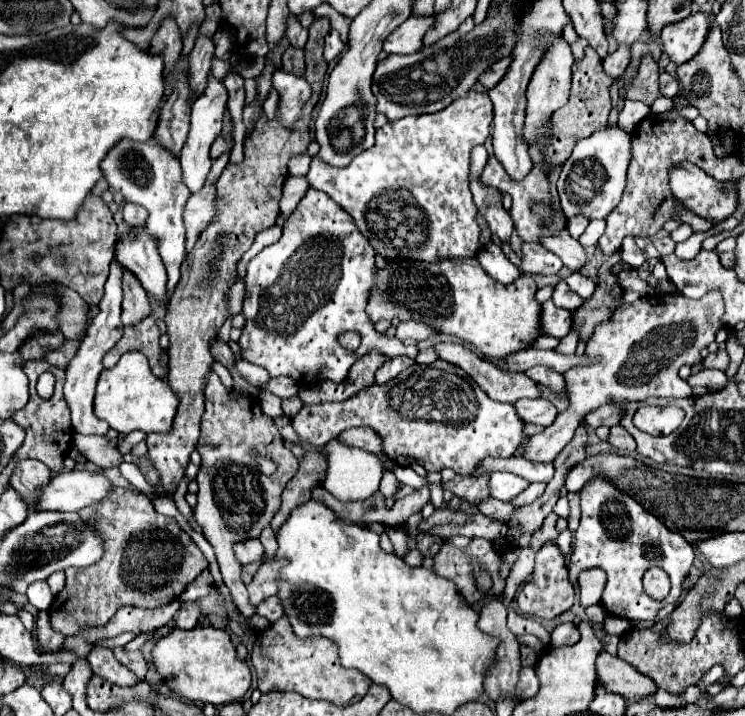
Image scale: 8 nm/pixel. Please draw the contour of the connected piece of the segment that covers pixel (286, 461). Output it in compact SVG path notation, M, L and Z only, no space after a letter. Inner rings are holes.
M212 371L206 377L206 411L200 423L200 439L196 451L202 457L198 481L198 505L194 509L194 519L200 525L204 537L216 551L224 583L228 585L234 605L246 617L254 615L254 605L248 601L246 585L240 579L240 563L234 557L234 541L244 541L258 537L260 531L270 525L272 517L280 507L280 495L284 485L294 477L298 461L290 449L284 447L284 439L278 433L274 419L262 413L262 407L250 395L244 395L234 389L226 389L218 375ZM250 449L260 451L262 455L274 457L280 465L272 477L264 477L250 457Z

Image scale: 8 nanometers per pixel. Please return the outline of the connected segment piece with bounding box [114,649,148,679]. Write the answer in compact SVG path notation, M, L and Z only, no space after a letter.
M114 649L114 655L116 655L116 659L118 659L124 667L128 667L138 679L142 679L142 677L146 675L146 671L148 671L148 661L142 657L140 651L136 651L136 653L124 653L122 649Z

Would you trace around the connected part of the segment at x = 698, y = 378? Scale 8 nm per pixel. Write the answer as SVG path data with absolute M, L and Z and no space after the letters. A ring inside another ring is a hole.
M702 369L698 375L690 375L686 379L686 383L690 387L698 387L698 385L704 385L704 387L712 387L712 385L726 387L728 385L728 375L724 371L716 371L716 369Z

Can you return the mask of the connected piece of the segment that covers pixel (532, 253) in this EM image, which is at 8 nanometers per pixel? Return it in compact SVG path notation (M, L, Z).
M522 245L522 271L536 275L554 275L562 269L562 259L544 245Z

